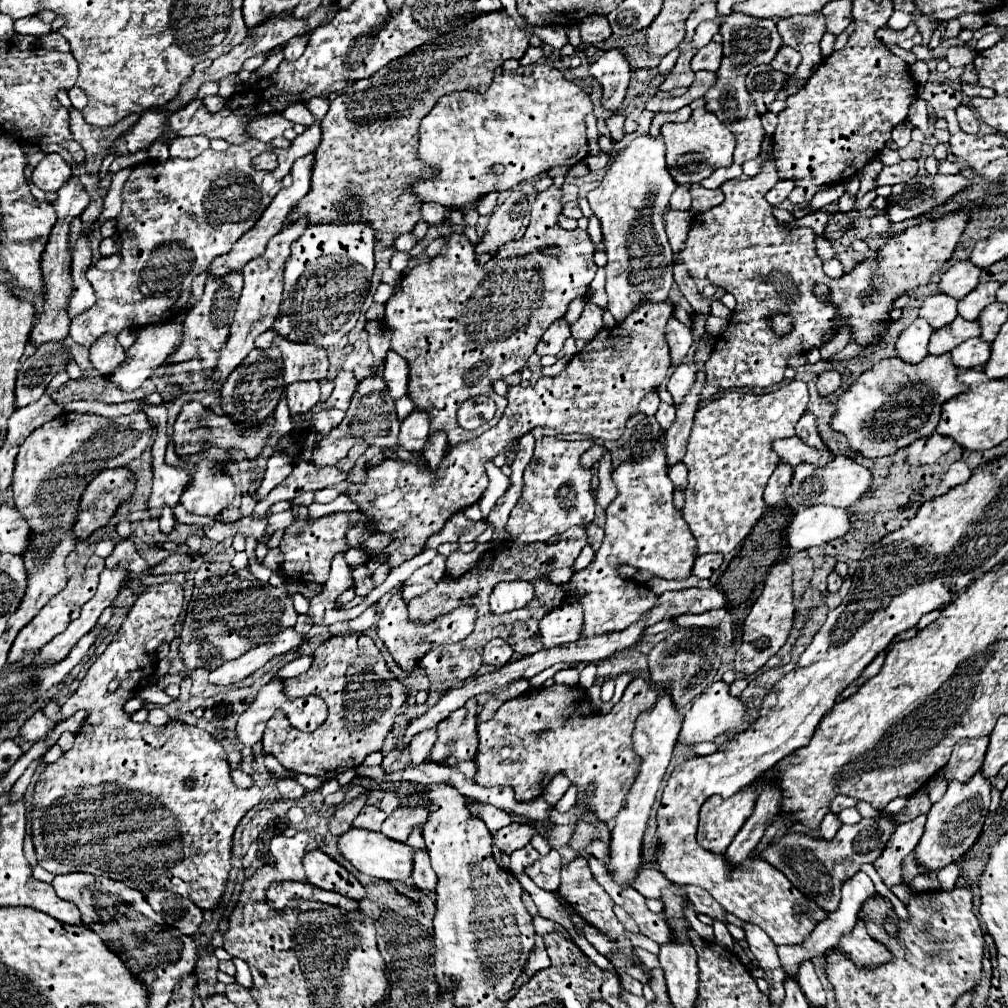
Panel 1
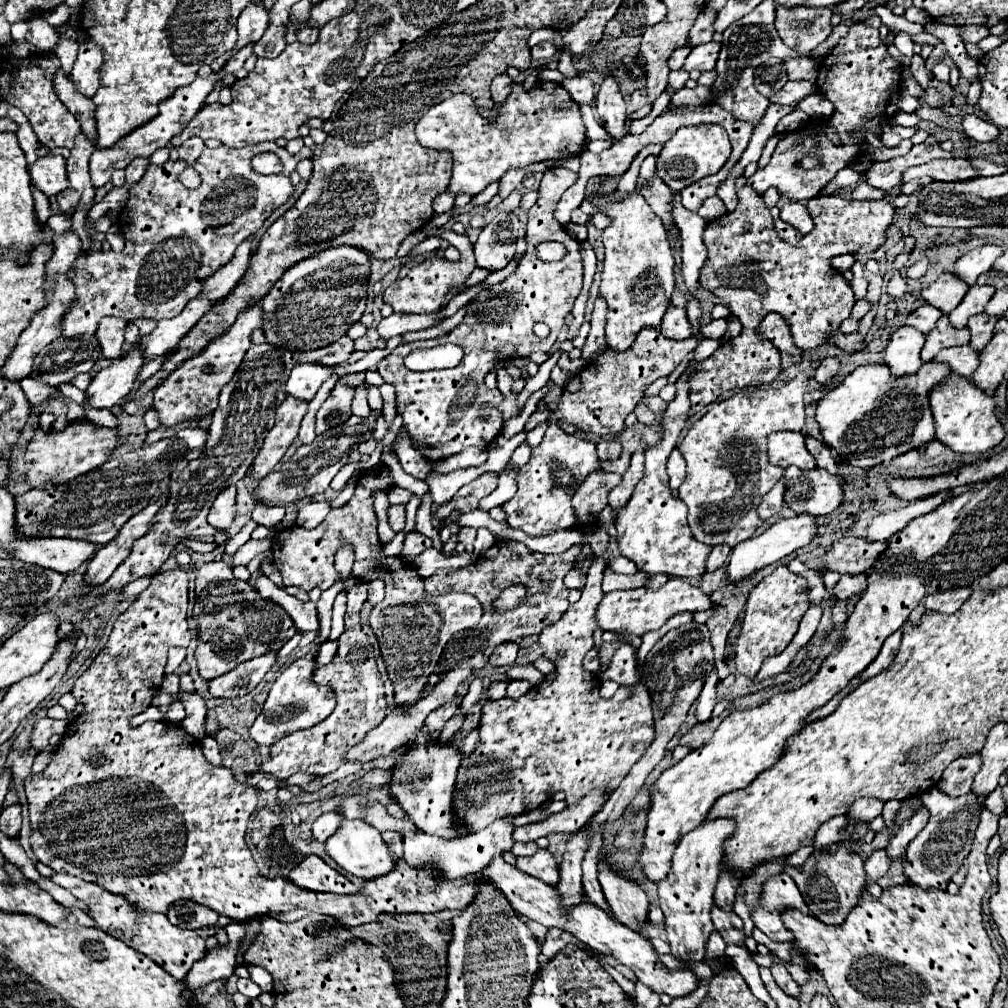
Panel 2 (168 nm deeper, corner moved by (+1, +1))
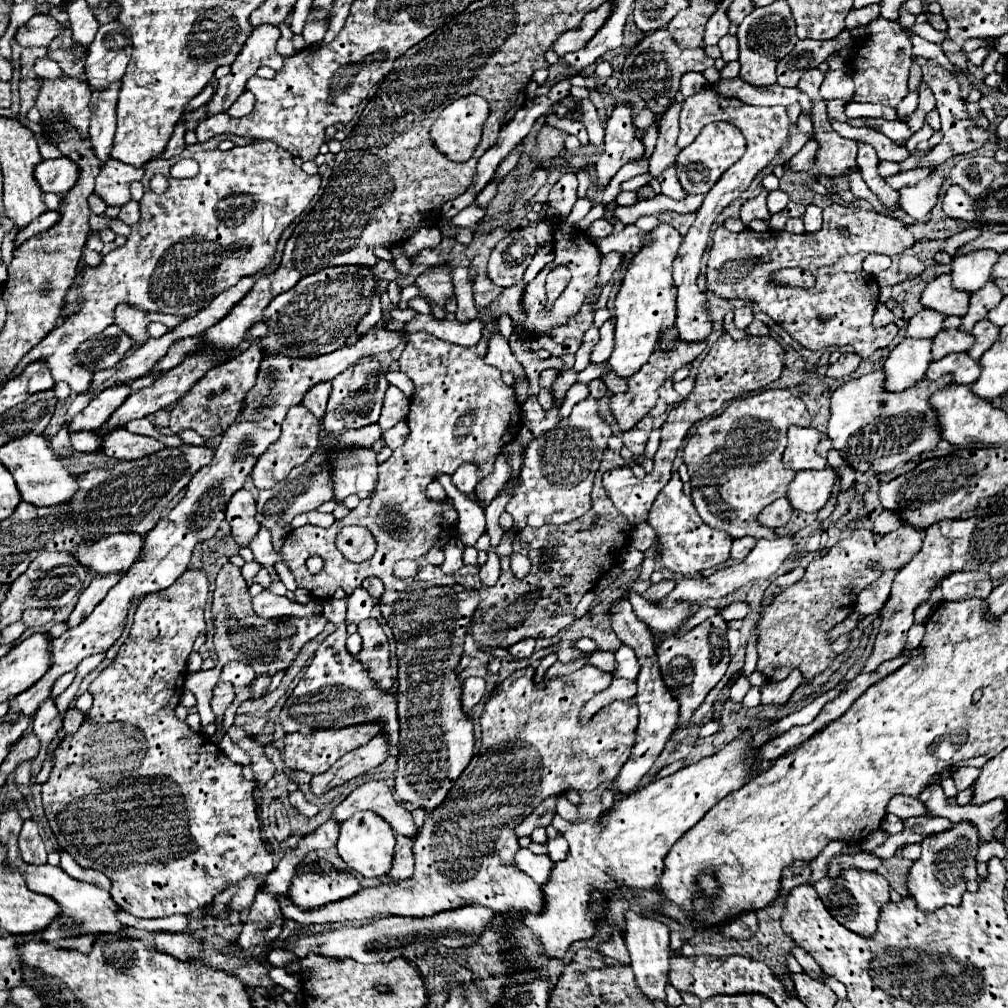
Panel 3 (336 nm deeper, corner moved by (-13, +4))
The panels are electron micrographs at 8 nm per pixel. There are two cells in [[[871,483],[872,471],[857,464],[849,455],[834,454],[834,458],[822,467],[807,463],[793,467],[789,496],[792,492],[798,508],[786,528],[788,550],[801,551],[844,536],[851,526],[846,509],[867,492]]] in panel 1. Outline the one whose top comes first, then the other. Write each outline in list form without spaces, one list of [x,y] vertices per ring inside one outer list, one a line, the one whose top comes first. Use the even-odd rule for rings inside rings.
[[[834,454],[834,458],[826,466],[803,463],[793,467],[789,496],[792,492],[798,508],[827,505],[847,509],[867,492],[871,483],[872,471],[857,464],[849,455]]]
[[[827,505],[796,508],[786,528],[788,550],[801,551],[844,536],[851,526],[846,511]]]

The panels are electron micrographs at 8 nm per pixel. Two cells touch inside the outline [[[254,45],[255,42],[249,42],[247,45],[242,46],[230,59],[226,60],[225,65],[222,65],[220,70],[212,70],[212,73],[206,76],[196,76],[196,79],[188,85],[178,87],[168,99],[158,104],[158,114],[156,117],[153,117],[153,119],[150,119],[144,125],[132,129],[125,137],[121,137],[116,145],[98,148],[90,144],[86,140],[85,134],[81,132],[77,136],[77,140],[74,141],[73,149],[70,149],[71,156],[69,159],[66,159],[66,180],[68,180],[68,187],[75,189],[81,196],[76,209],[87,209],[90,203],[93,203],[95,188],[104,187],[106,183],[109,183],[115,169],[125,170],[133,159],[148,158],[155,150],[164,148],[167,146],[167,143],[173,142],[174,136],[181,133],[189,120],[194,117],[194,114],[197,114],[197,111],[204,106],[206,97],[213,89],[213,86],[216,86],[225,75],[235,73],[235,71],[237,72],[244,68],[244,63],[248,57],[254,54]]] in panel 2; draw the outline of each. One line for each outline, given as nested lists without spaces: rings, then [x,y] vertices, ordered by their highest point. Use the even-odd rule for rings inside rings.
[[[249,42],[247,45],[242,46],[230,59],[226,60],[225,65],[222,65],[220,70],[212,70],[212,73],[206,76],[196,76],[196,79],[188,85],[178,87],[168,99],[158,104],[156,117],[153,117],[144,125],[132,129],[125,137],[121,137],[116,145],[106,148],[96,147],[89,160],[89,173],[93,187],[104,187],[106,183],[109,183],[115,169],[125,170],[133,159],[148,158],[155,150],[164,148],[167,143],[173,142],[174,136],[181,133],[189,120],[194,117],[194,114],[197,114],[197,111],[204,106],[206,97],[213,89],[213,86],[216,86],[225,75],[235,73],[235,71],[237,72],[244,68],[244,63],[248,57],[254,54],[254,45],[255,42]]]
[[[81,132],[74,141],[73,149],[70,149],[71,156],[66,159],[66,180],[68,187],[75,189],[81,196],[76,209],[87,209],[95,199],[95,188],[91,183],[89,173],[89,160],[96,146],[90,144]]]

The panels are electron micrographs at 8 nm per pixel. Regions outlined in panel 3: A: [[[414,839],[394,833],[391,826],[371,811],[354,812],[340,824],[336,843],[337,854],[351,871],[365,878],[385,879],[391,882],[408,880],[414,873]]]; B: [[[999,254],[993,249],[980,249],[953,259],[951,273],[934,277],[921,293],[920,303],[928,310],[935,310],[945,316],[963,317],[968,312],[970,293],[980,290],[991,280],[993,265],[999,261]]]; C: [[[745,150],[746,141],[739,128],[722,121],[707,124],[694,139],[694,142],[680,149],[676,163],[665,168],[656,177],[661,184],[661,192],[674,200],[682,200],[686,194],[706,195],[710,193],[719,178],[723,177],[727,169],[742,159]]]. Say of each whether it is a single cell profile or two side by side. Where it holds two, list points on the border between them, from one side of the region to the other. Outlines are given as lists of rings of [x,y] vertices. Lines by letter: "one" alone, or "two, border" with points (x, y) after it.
A: two, border (396, 835), (391, 865), (385, 874), (385, 878)
B: two, border (951, 273), (950, 285), (954, 289), (969, 293)
C: two, border (676, 163), (677, 179), (686, 193)

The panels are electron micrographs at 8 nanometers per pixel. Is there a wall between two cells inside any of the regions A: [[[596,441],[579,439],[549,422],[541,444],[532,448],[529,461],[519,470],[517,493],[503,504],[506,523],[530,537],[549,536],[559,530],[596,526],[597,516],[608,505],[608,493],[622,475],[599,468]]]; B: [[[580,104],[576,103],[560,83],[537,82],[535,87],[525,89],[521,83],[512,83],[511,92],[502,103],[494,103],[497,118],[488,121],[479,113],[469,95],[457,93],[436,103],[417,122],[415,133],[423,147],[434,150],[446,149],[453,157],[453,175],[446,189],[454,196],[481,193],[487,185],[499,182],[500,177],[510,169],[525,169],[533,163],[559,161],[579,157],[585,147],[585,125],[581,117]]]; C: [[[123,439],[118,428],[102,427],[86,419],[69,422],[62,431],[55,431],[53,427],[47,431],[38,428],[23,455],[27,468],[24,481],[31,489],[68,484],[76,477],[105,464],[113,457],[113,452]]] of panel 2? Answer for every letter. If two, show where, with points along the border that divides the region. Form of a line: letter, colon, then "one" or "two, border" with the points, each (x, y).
A: two, border (598, 468), (594, 469), (582, 481), (571, 497), (571, 503), (580, 524)
B: one
C: one

